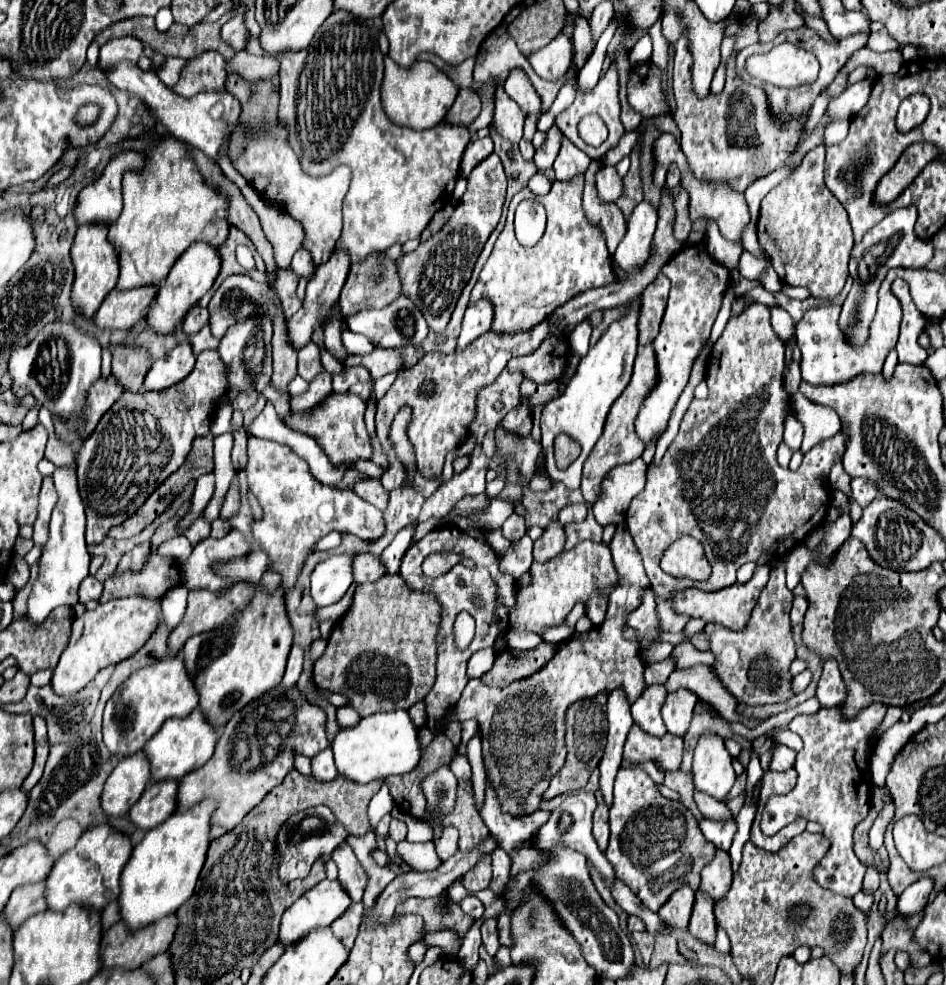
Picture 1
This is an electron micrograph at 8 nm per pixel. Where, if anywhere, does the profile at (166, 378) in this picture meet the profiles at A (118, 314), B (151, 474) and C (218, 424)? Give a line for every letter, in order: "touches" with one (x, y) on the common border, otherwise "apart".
A: apart
B: touches (174, 383)
C: apart

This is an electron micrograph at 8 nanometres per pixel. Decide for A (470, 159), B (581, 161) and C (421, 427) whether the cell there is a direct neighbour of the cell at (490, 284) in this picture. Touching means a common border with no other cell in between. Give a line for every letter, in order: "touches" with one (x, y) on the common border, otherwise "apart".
A: apart
B: touches (571, 178)
C: touches (518, 331)

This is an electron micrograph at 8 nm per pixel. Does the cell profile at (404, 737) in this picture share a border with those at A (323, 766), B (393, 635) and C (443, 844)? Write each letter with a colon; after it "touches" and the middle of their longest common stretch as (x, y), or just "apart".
A: touches (333, 760)
B: touches (384, 711)
C: apart

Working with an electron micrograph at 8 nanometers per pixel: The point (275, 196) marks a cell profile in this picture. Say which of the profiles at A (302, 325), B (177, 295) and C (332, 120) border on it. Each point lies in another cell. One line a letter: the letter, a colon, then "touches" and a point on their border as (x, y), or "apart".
A: touches (327, 260)
B: apart
C: touches (320, 177)

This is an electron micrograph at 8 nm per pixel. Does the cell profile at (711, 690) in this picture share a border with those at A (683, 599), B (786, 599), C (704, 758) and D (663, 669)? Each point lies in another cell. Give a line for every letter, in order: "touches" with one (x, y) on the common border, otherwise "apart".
A: apart
B: touches (723, 685)
C: apart
D: touches (669, 676)

